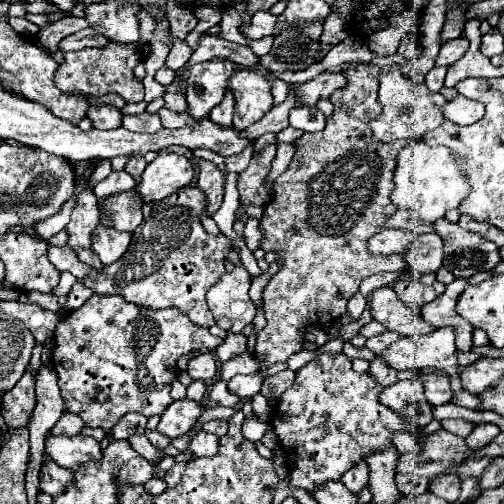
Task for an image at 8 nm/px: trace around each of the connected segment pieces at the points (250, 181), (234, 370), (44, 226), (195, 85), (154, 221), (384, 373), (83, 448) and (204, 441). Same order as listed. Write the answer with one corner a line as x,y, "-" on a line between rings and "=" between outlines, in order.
276,143
266,145
260,153
254,153
246,171
240,173
240,201
244,205
268,205
274,197
274,191
264,187
264,179
268,175
270,163
276,155
=
244,351
240,357
234,357
232,361
226,361
220,371
220,379
230,381
234,375
250,375
260,369
260,361
256,361
256,353
=
76,195
64,205
64,209
58,215
52,215
52,217
48,217
44,221
36,221
36,225
32,227
34,233
40,235
42,239
50,239
54,233
58,233
60,229
64,229
66,223
68,223
68,217
70,217
70,211
72,211
74,201
76,201
=
212,59
196,63
188,75
188,115
196,121
210,115
210,111
222,101
228,79
234,73
234,63
228,59
=
184,187
164,201
144,205
144,219
134,231
128,251
114,265
94,269
78,261
76,253
68,247
50,245
50,262
60,271
72,273
92,289
96,295
122,295
126,301
166,309
176,307
200,327
212,327
214,317
206,303
208,289
224,273
224,259
232,249
226,235
214,237
204,231
198,215
206,207
206,197
198,187
=
374,359
370,361
370,369
368,369
368,375
372,375
376,379
378,385
386,387
386,385
392,385
400,379
412,379
412,371
396,371
396,369
390,369
386,363
382,363
380,359
=
50,431
46,433
44,453
50,455
50,459
56,465
72,469
72,471
76,471
82,463
86,463
90,459
102,457
102,449
96,439
86,437
86,435
76,435
76,437
52,435
=
200,429
190,439
188,449
194,453
194,457
214,457
218,453
218,437

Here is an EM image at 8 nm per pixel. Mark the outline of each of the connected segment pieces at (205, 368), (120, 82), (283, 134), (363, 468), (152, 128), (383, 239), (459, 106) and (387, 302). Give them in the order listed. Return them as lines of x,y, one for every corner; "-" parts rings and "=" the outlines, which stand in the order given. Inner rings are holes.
204,353
194,357
188,363
188,373
192,379
202,379
202,381
210,381
216,375
216,361
212,353
=
110,43
104,49
82,49
64,53
64,63
56,69
56,87
68,95
106,95
116,93
126,103
140,103
144,99
144,91
140,91
140,81
134,77
134,65
142,61
142,55
136,51
136,45
120,45
=
286,127
284,131
280,131
280,133
276,135
276,141
280,141
280,143
294,143
298,137
302,137
302,133
304,133
304,131
300,131
300,129
=
360,461
360,465
354,465
352,469
348,469
348,473
344,473
344,477
340,479
352,493
362,491
368,485
368,465
366,461
=
144,111
142,115
124,115
124,127
128,131
138,131
138,133
156,133
160,131
162,125
158,113
=
382,229
380,233
372,235
372,239
368,241
368,251
374,255
404,255
412,241
416,239
416,235
412,231
404,231
404,229
=
458,95
452,101
444,103
442,109
444,117
456,125
472,125
484,117
484,105
480,101
470,101
462,95
=
392,287
376,289
370,295
370,315
374,321
384,325
388,331
396,331
408,337
420,337
430,333
432,329
418,317
410,307
406,307
394,293

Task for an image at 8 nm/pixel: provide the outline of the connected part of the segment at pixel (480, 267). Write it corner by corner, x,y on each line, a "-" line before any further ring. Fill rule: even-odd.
440,219
434,225
434,233
438,233
444,241
442,265
456,279
468,279
476,273
488,271
500,261
498,247
492,241
486,241
480,235
462,229
458,223

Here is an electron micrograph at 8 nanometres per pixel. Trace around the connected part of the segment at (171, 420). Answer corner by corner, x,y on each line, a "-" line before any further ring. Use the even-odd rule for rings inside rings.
190,399
184,401
174,401
162,415
160,423
158,423
158,431
162,435
166,435
168,439
176,439
184,433
188,433
194,423
198,421
198,417
202,415
202,405

